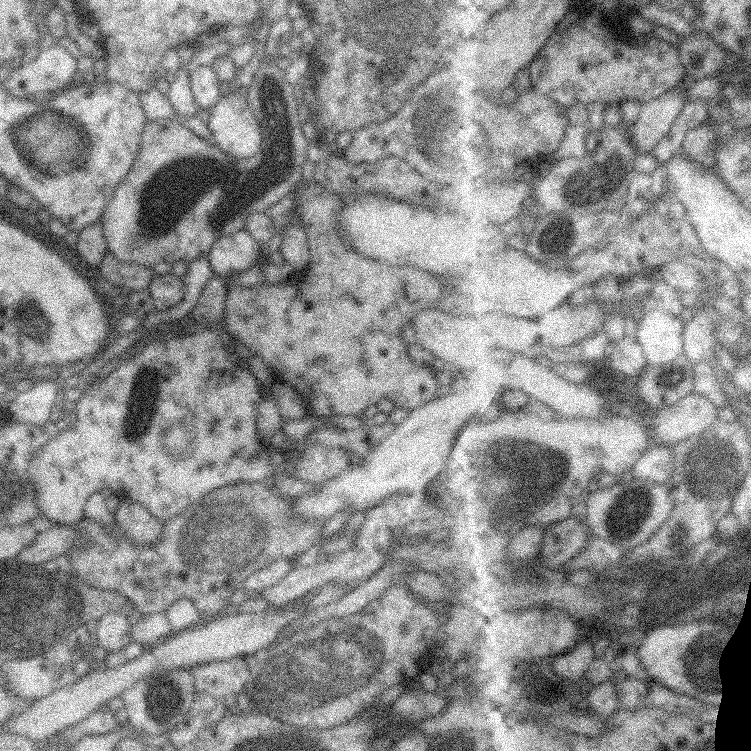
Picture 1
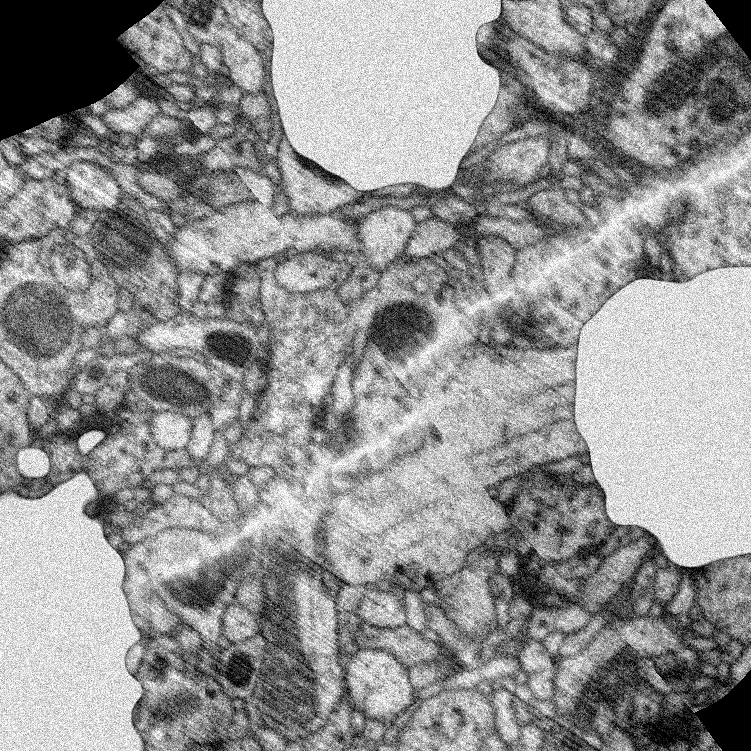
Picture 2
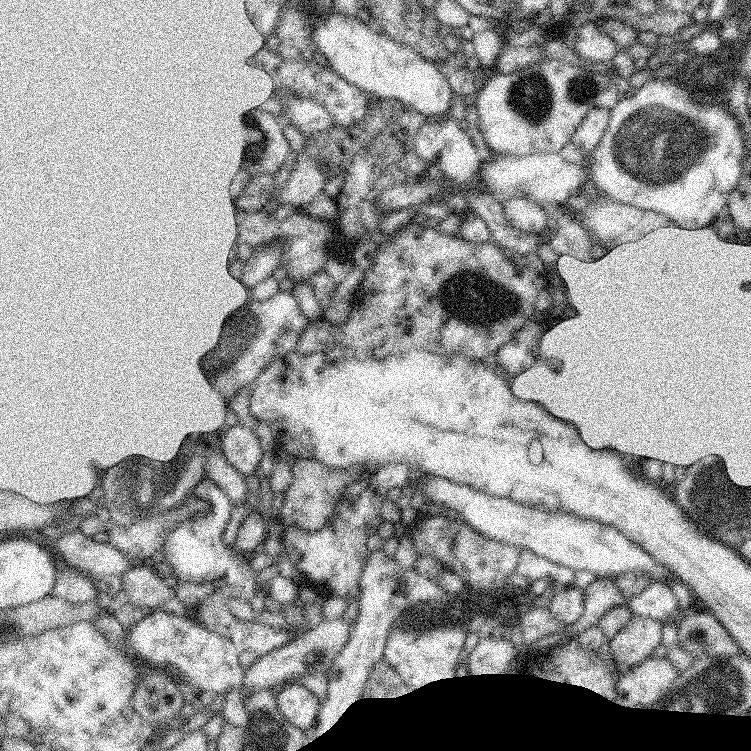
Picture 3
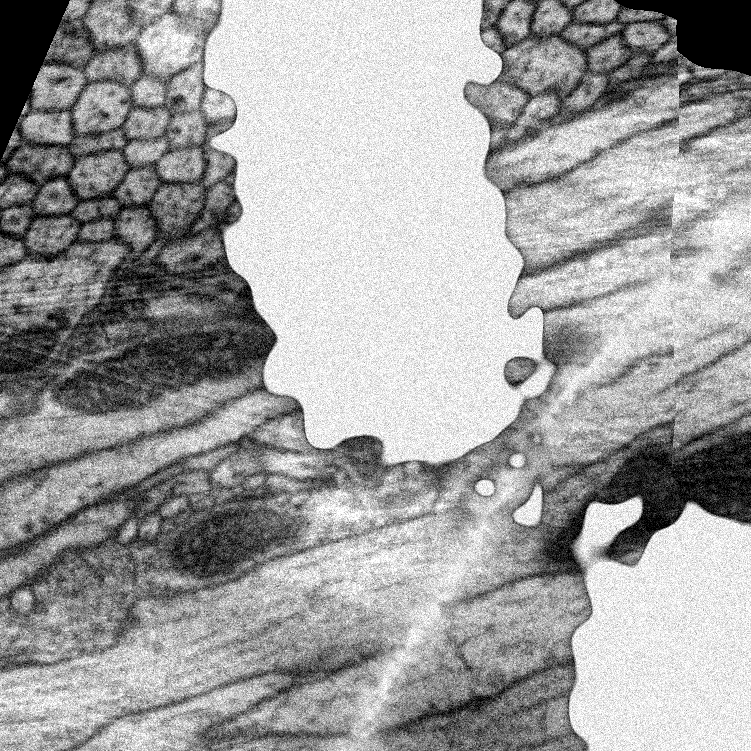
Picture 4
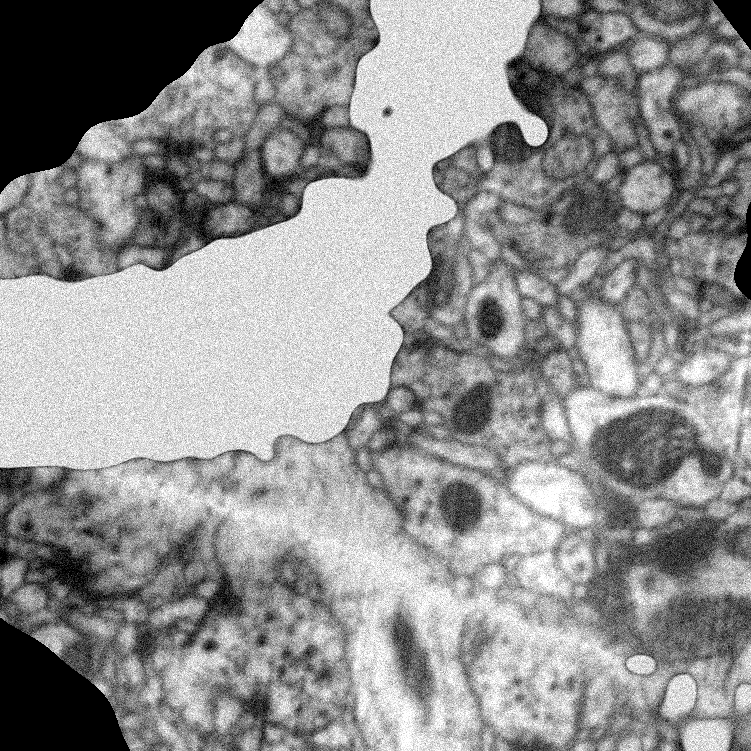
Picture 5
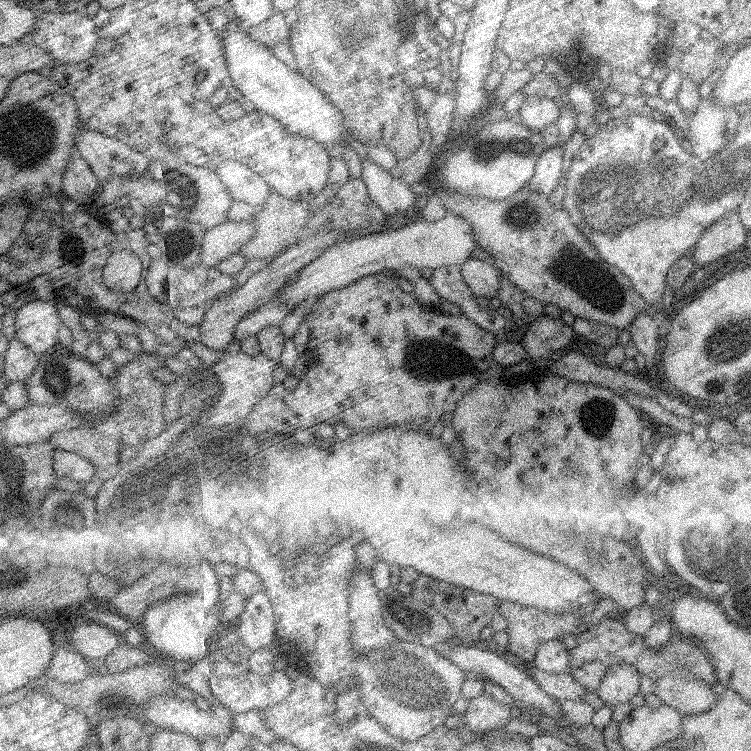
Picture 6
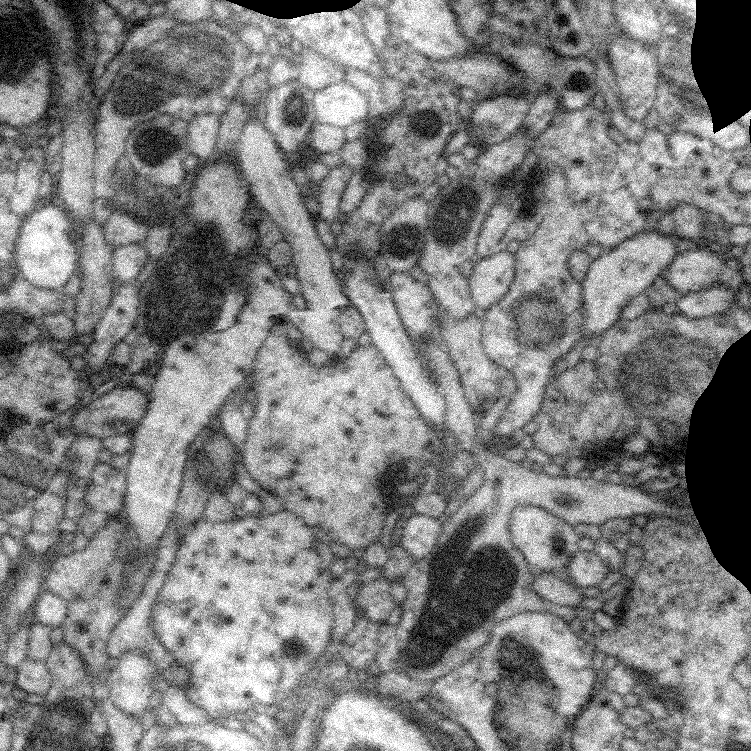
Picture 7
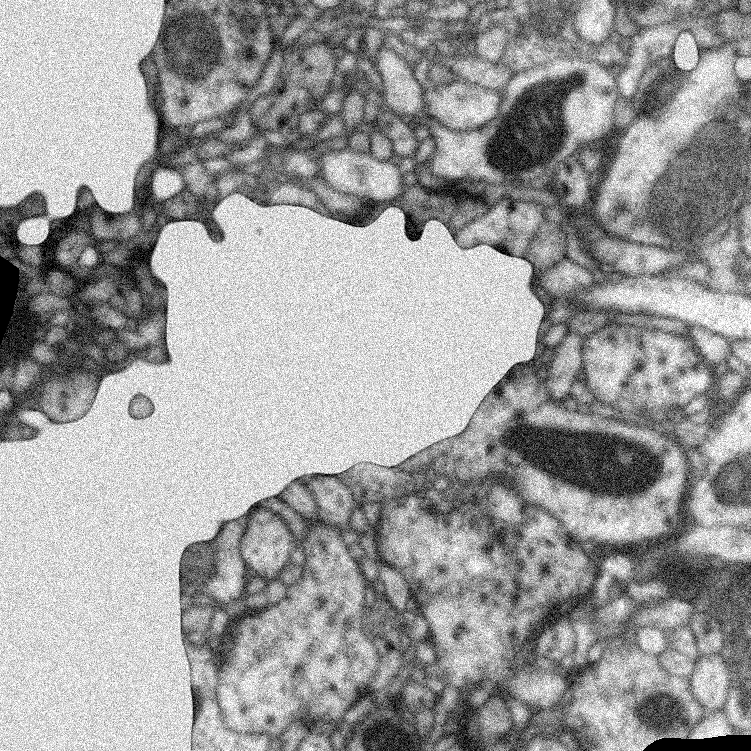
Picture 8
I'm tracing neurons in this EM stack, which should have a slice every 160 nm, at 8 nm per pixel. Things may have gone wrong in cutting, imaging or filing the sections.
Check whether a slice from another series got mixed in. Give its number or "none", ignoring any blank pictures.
4

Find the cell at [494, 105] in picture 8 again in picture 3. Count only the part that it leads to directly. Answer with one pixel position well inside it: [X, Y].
[374, 61]

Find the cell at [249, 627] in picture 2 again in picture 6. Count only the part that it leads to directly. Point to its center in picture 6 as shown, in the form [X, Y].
[72, 466]

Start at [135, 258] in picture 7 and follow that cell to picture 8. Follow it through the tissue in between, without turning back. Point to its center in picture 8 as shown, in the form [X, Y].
[336, 501]

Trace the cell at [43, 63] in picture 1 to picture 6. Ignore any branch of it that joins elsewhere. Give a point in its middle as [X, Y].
[711, 127]

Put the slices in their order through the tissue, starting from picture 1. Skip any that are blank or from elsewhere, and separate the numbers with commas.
1, 7, 6, 3, 2, 5, 8

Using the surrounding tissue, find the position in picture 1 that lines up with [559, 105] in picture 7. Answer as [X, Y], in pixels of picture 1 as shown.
[683, 86]

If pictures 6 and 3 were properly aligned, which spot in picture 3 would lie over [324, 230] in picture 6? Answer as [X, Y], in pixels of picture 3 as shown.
[372, 166]

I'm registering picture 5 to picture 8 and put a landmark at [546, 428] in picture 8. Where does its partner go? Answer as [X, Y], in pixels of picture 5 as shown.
[427, 638]

